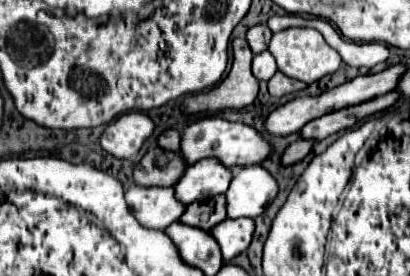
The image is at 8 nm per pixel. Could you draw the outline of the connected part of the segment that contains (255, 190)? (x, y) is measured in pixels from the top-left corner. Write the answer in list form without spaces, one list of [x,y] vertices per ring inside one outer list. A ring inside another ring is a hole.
[[[259,165],[243,167],[233,175],[233,181],[225,193],[227,219],[257,217],[277,195],[277,183],[269,171]]]

